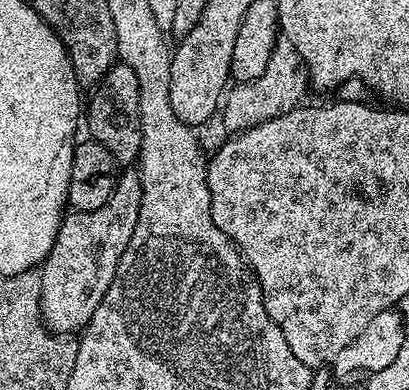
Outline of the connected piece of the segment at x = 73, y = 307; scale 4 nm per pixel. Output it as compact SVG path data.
M135 170L119 172L114 193L102 209L93 211L69 210L60 220L60 228L54 237L54 245L45 257L40 272L40 316L49 331L80 333L94 317L94 309L102 301L118 261L130 245L134 225L138 225L138 209L142 201L140 176Z

